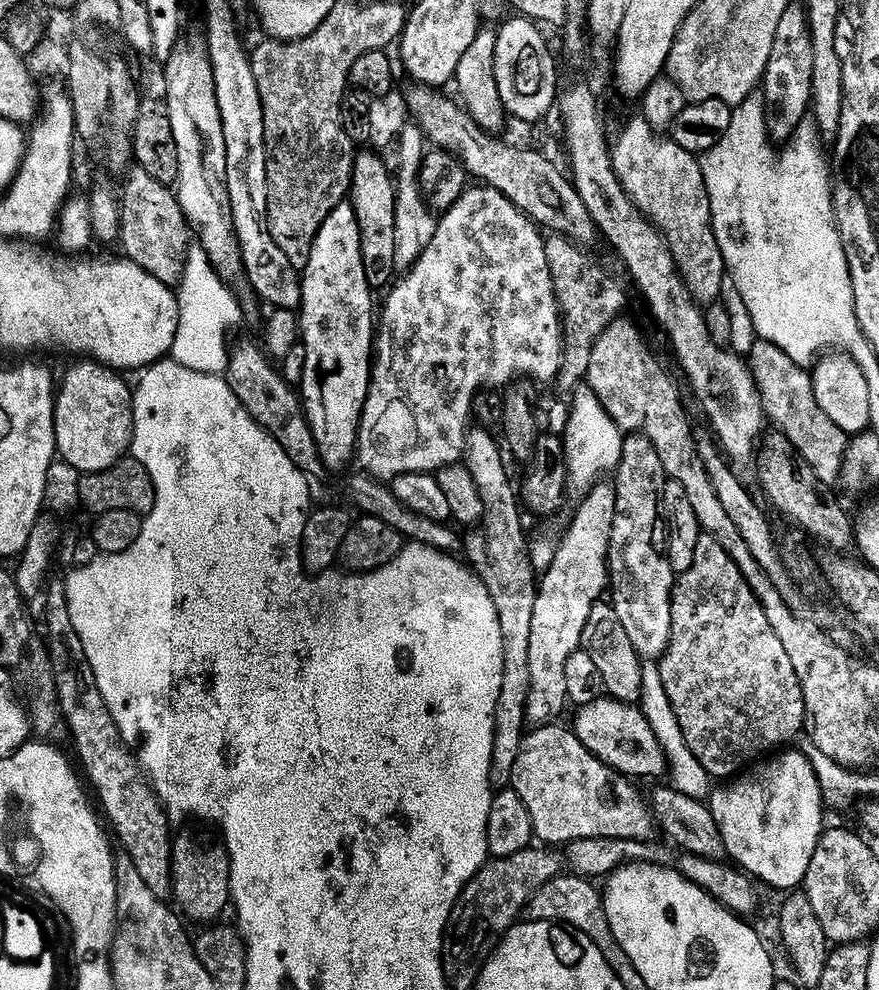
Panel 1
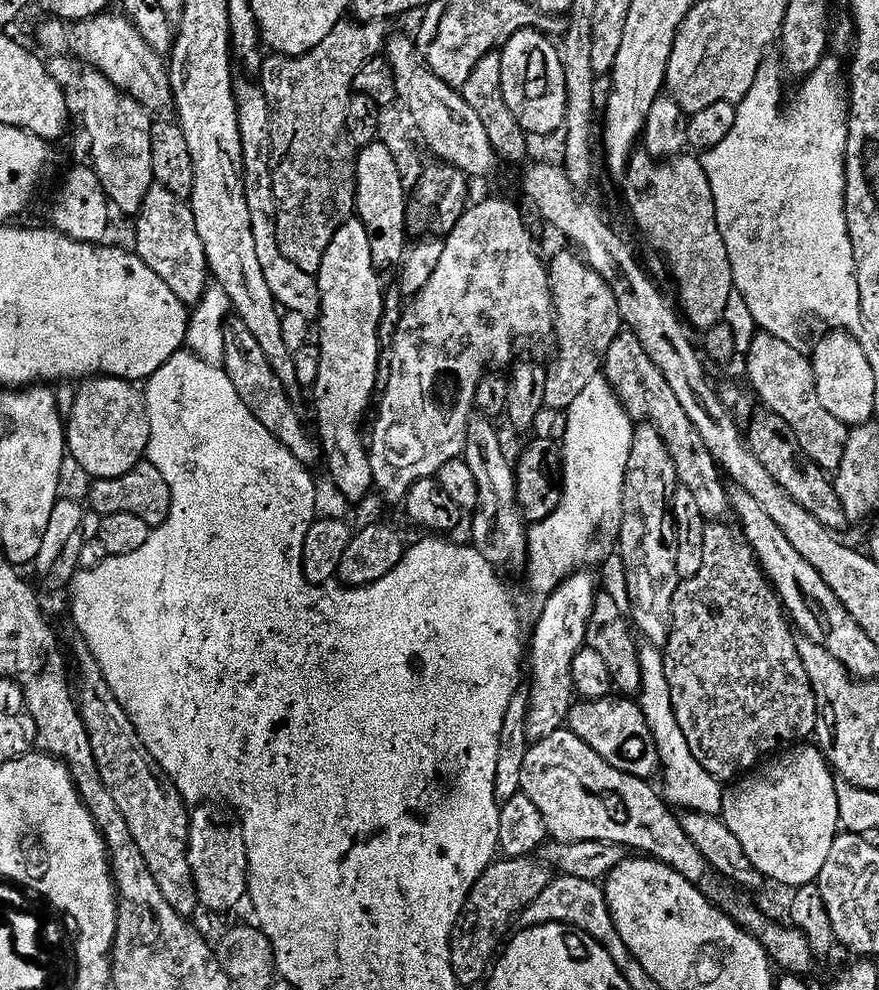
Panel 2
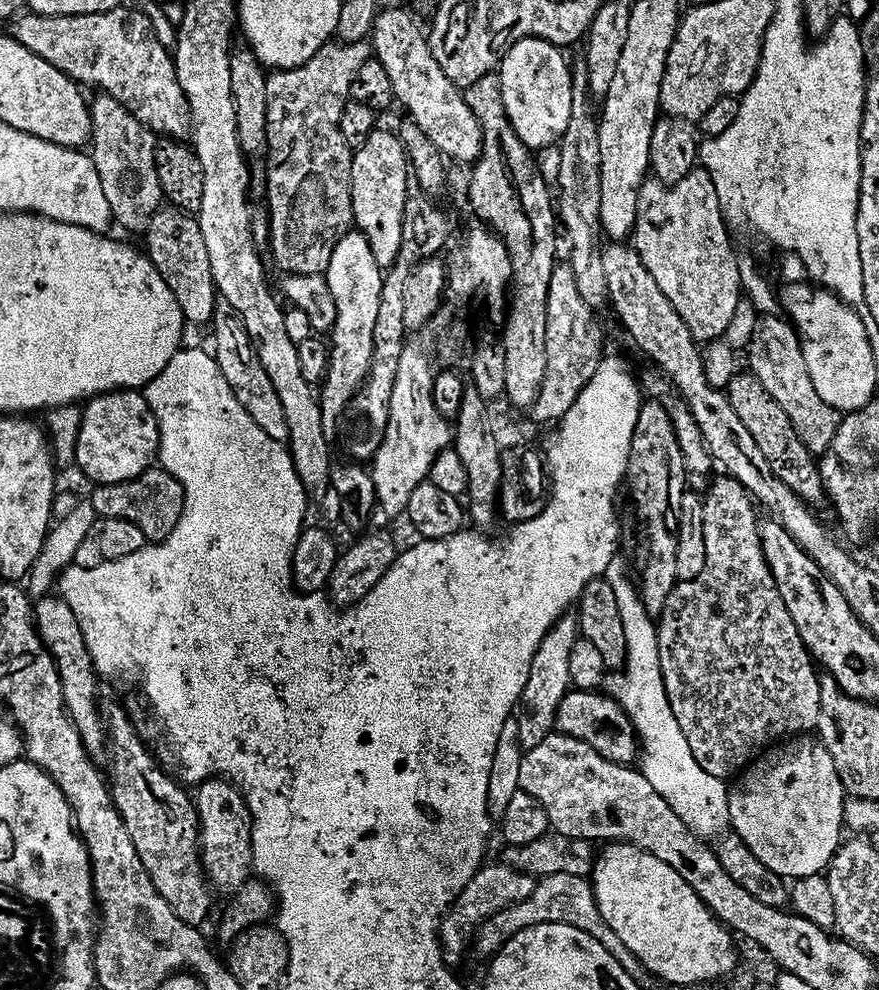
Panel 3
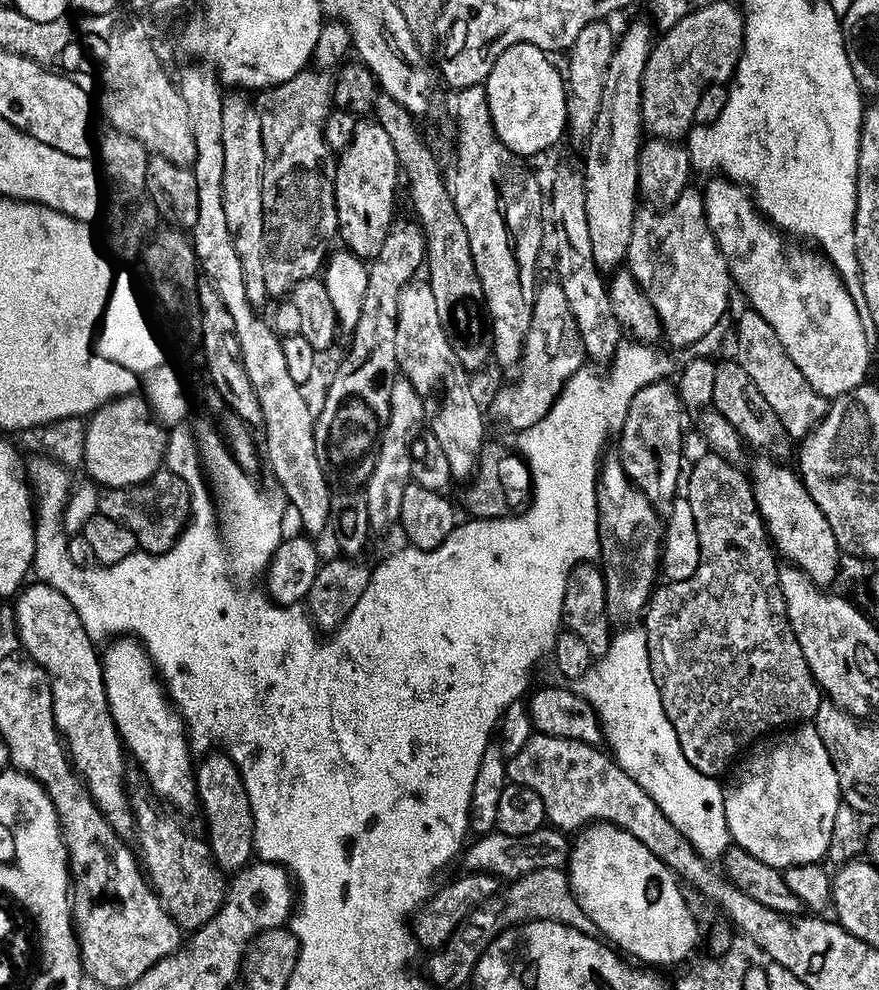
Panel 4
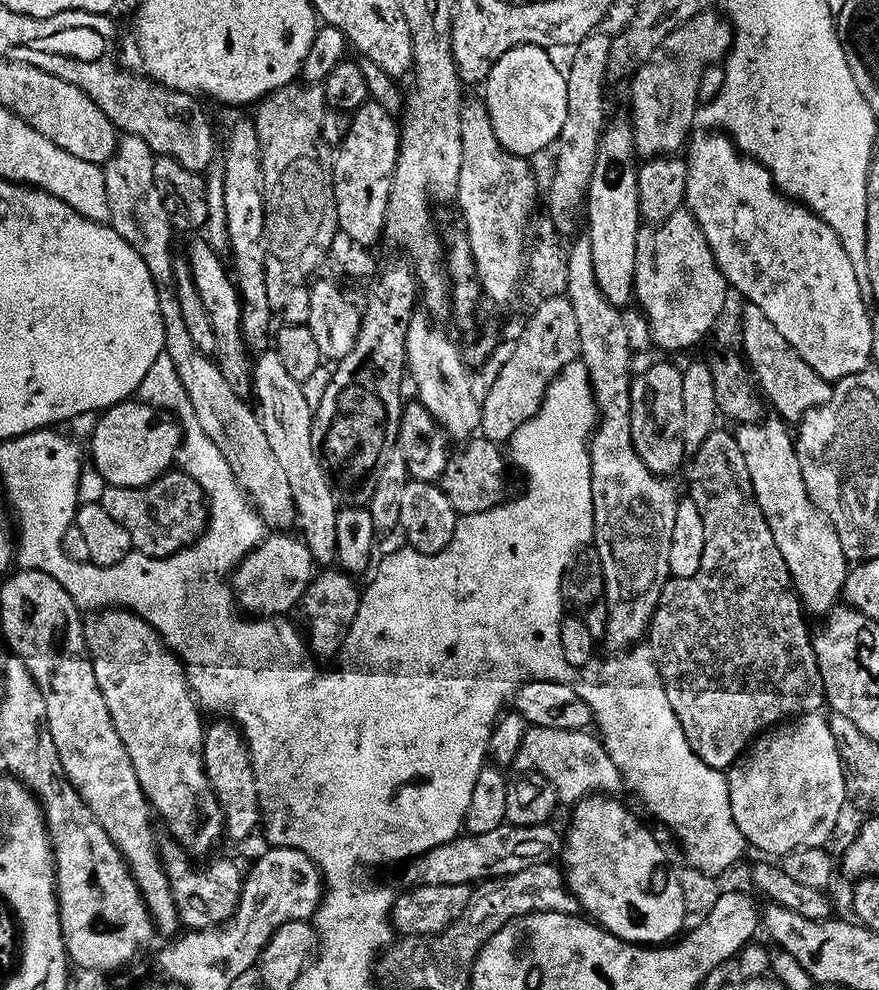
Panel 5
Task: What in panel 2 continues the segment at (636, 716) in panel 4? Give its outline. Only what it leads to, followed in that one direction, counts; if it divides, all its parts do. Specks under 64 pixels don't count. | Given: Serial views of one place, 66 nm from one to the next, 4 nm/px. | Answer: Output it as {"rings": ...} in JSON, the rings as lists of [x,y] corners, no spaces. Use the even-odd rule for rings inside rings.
{"rings":[[[645,645],[640,651],[643,686],[638,696],[638,705],[643,710],[647,725],[654,734],[658,746],[660,764],[663,768],[665,799],[673,806],[682,810],[704,813],[706,816],[717,816],[723,813],[724,788],[721,781],[711,774],[690,752],[689,743],[678,725],[677,714],[670,698],[669,683],[666,682],[665,662],[659,651],[651,645]]]}

